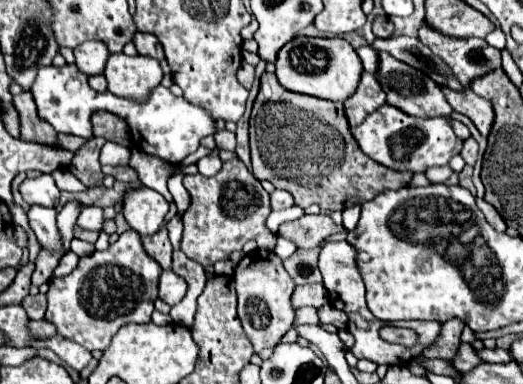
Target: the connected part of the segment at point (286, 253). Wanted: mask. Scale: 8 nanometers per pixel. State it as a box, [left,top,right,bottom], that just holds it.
[274,238,296,260]

